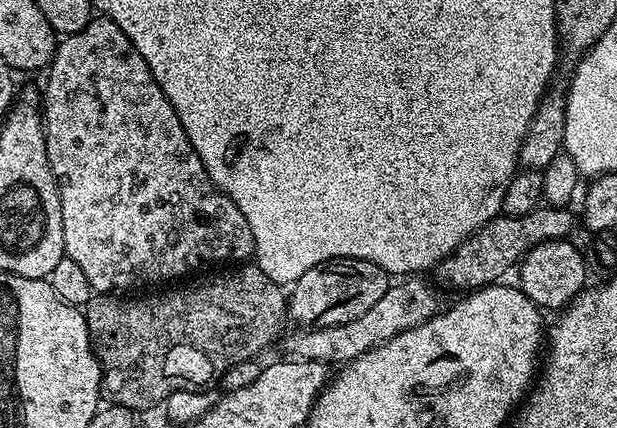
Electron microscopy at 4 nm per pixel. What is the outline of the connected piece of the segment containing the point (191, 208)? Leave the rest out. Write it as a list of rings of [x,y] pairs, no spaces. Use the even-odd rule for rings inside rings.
[[[93,17],[89,21],[89,25],[85,25],[85,29],[81,29],[81,33],[73,33],[72,35],[62,36],[58,40],[55,55],[51,58],[50,67],[46,68],[47,88],[43,91],[43,103],[41,102],[41,114],[43,116],[43,132],[47,140],[45,141],[45,149],[49,157],[49,165],[51,171],[55,174],[55,184],[59,186],[59,200],[61,201],[61,229],[63,230],[63,249],[66,258],[77,261],[77,265],[84,271],[85,277],[89,280],[92,292],[95,293],[127,293],[130,287],[143,287],[139,289],[147,289],[150,283],[159,283],[155,285],[167,285],[172,281],[179,281],[182,275],[187,275],[190,271],[195,271],[198,267],[203,267],[206,263],[227,263],[230,259],[239,259],[235,261],[247,261],[255,254],[255,242],[253,241],[253,229],[249,229],[249,221],[245,221],[245,217],[241,213],[241,209],[237,209],[237,205],[233,205],[233,201],[223,191],[217,189],[217,185],[209,177],[209,173],[205,169],[205,165],[201,161],[201,157],[197,157],[197,149],[193,149],[193,145],[189,141],[189,137],[185,133],[185,129],[181,125],[181,117],[177,117],[177,109],[173,109],[173,105],[169,105],[169,97],[165,97],[165,93],[161,89],[161,85],[157,85],[157,81],[153,77],[153,73],[149,69],[149,65],[145,65],[145,61],[141,57],[141,53],[137,53],[135,46],[129,41],[129,37],[125,37],[125,33],[117,26],[112,19],[106,17]]]

